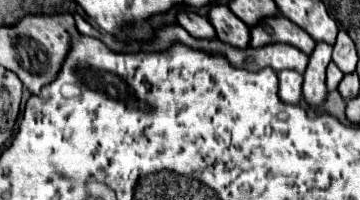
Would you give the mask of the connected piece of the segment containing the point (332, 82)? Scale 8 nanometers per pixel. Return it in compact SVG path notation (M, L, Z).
M330 63L328 71L326 71L326 87L328 87L328 91L334 91L342 77L344 77L344 73L334 63Z

